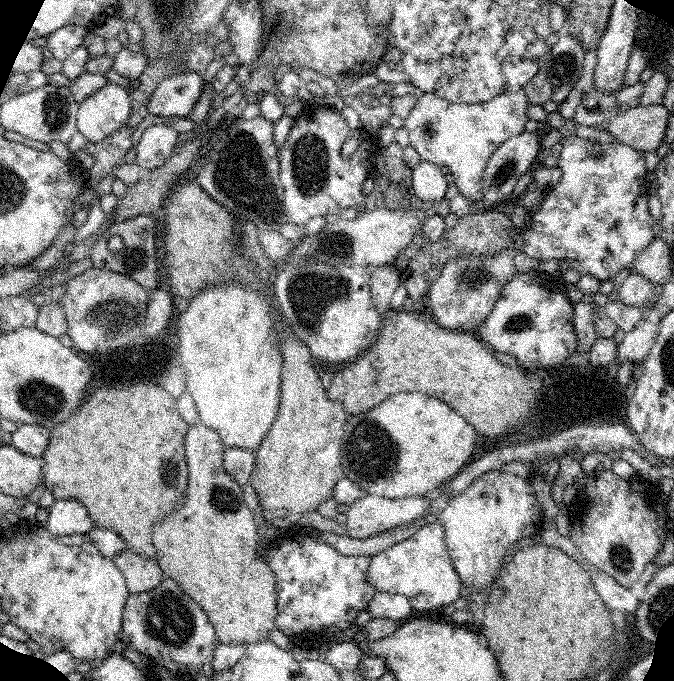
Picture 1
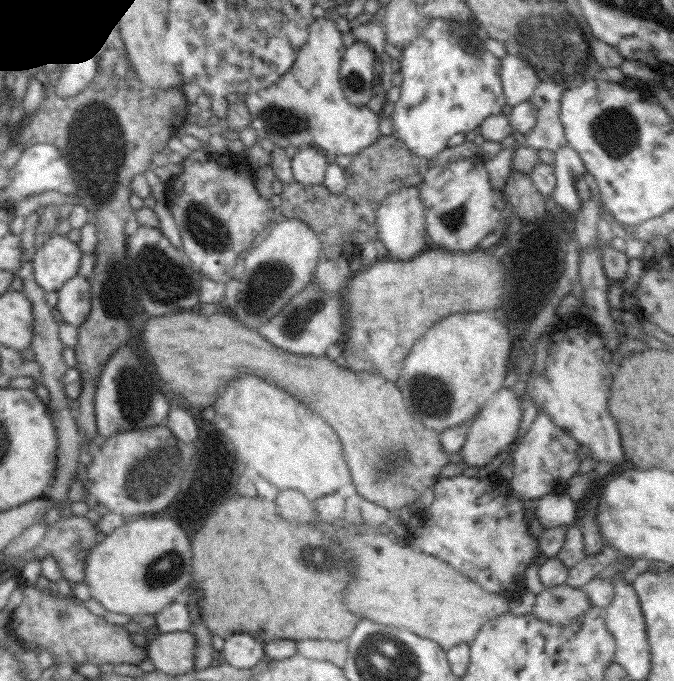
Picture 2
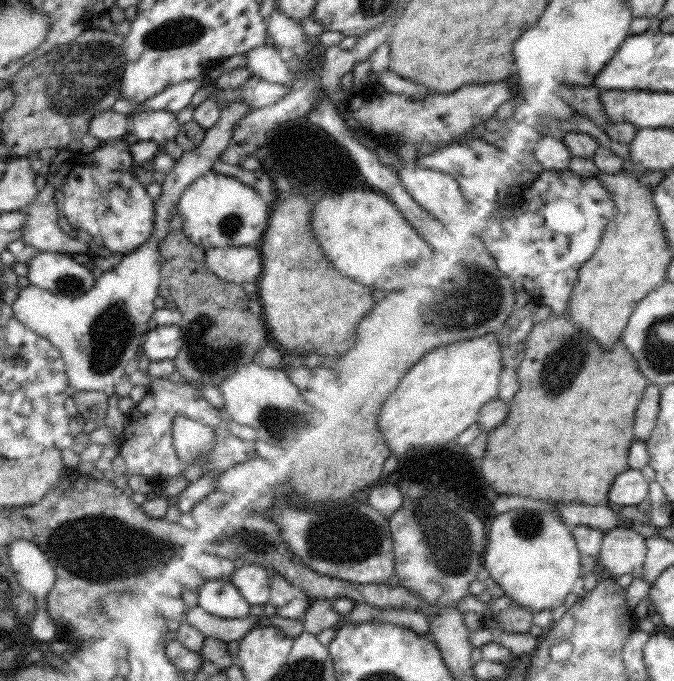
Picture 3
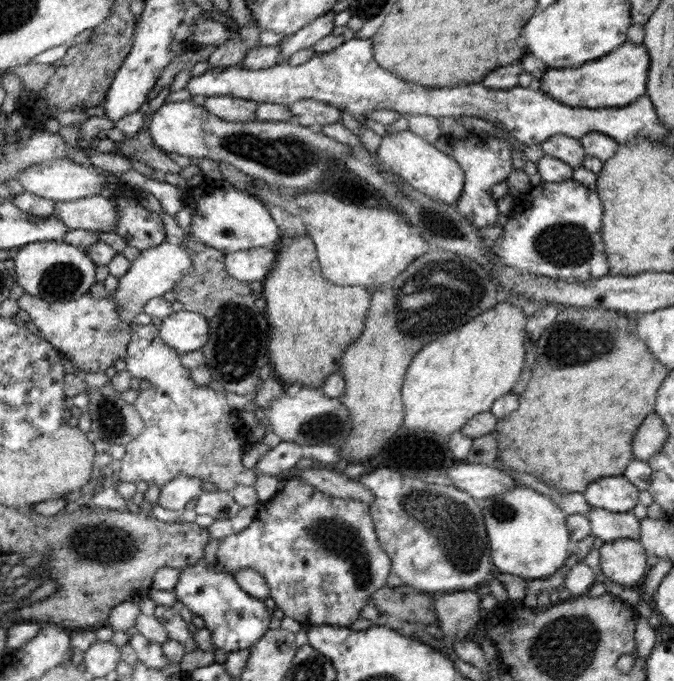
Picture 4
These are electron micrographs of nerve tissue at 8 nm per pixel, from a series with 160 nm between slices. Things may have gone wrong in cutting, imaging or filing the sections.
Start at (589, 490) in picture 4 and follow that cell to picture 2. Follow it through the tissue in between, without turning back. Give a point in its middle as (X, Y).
(240, 651)

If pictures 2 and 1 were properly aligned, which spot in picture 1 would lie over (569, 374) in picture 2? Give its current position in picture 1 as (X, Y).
(493, 516)

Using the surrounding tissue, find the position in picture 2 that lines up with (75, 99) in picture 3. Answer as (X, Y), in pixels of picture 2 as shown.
(534, 43)

